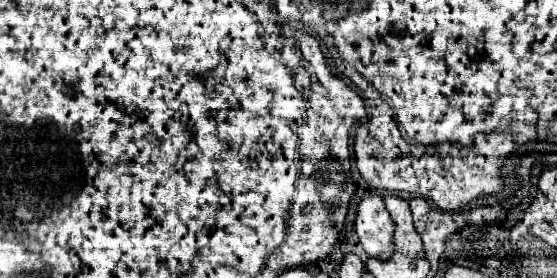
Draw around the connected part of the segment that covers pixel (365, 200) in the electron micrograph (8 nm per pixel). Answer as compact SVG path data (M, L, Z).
M366 193L360 197L356 207L356 233L360 237L362 247L370 257L388 259L394 251L392 233L394 221L390 219L384 199L374 193Z

